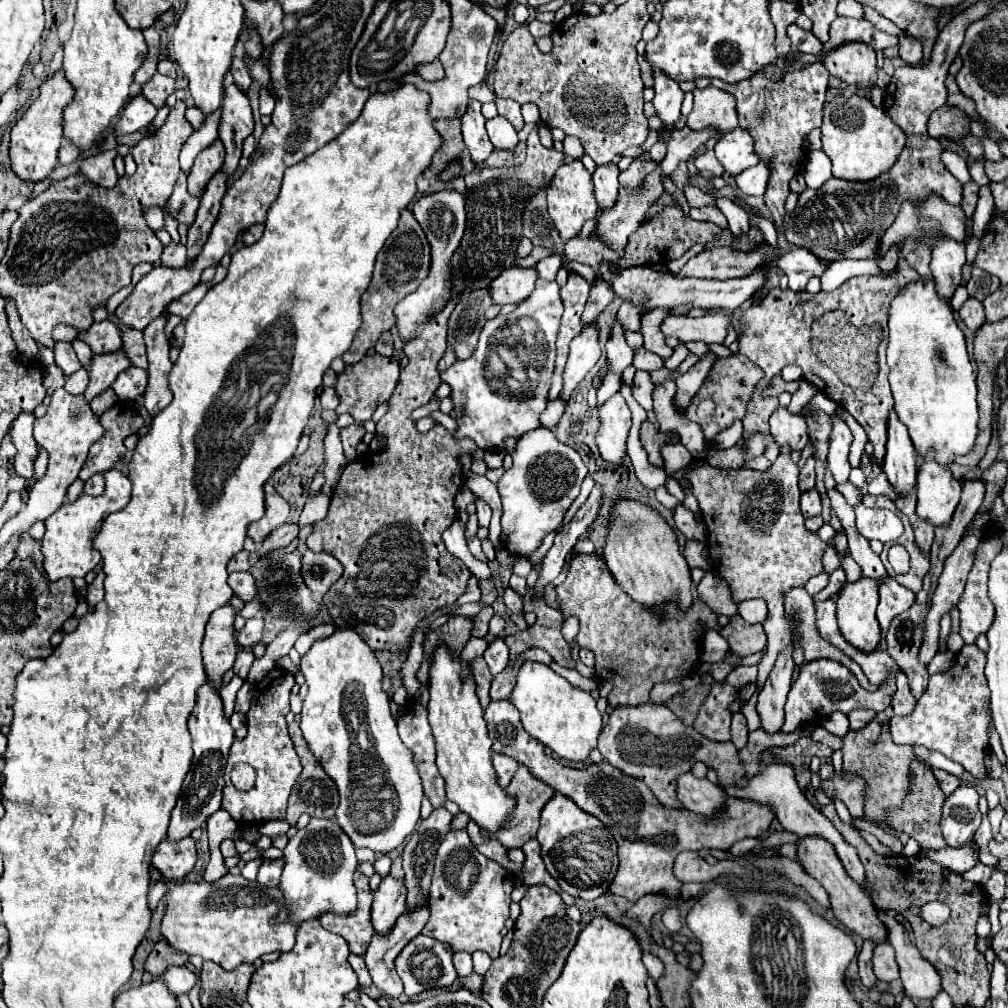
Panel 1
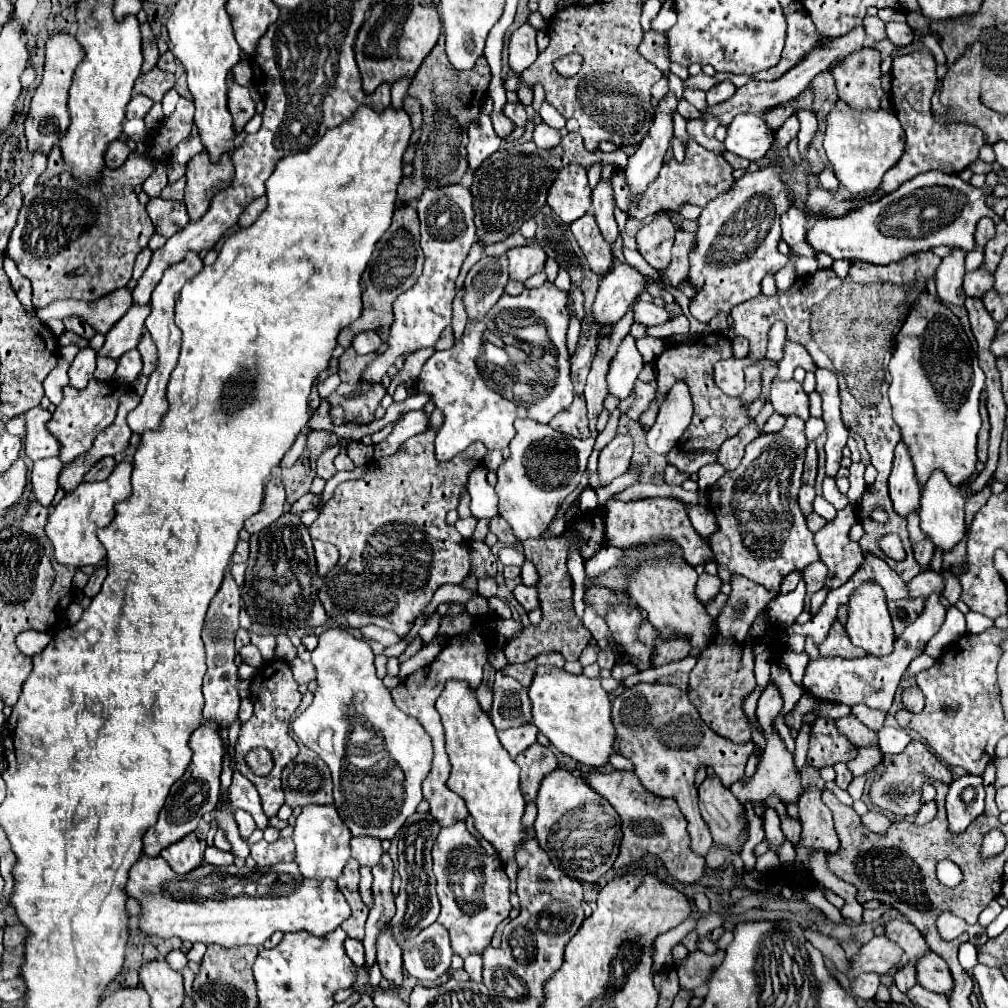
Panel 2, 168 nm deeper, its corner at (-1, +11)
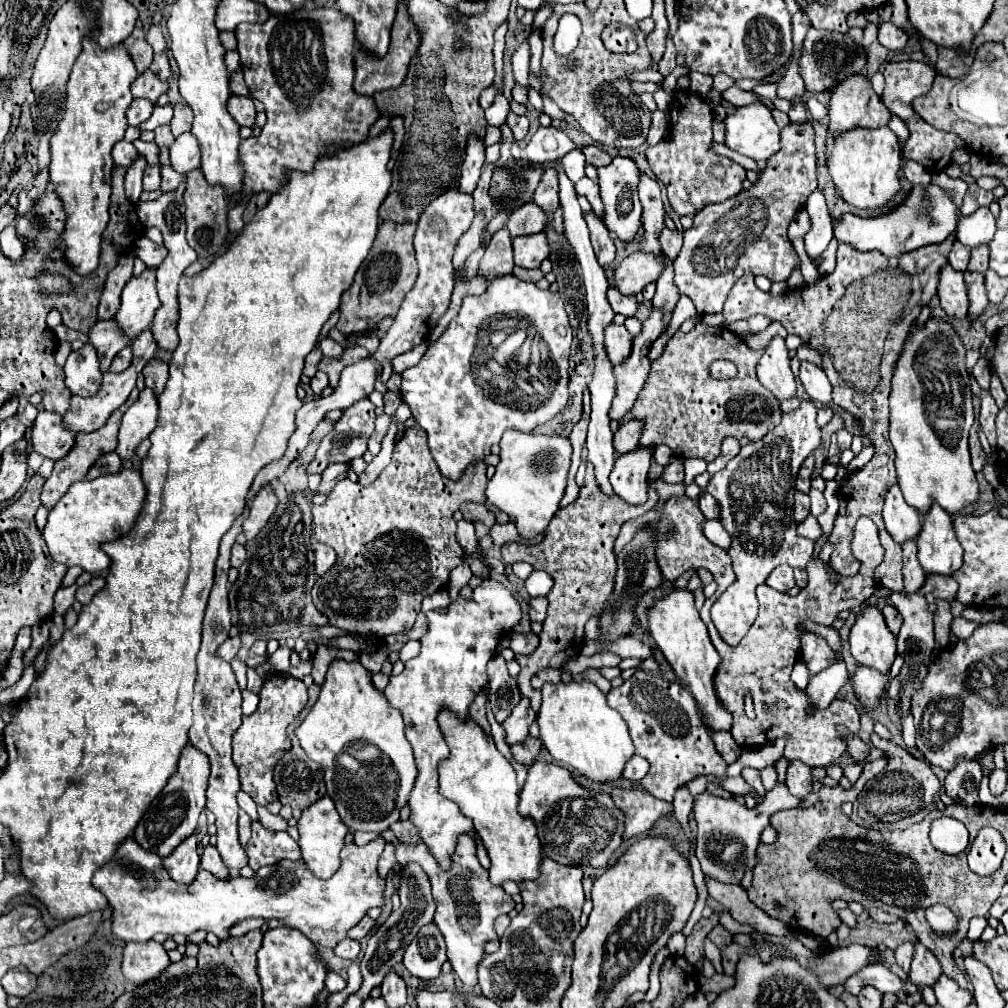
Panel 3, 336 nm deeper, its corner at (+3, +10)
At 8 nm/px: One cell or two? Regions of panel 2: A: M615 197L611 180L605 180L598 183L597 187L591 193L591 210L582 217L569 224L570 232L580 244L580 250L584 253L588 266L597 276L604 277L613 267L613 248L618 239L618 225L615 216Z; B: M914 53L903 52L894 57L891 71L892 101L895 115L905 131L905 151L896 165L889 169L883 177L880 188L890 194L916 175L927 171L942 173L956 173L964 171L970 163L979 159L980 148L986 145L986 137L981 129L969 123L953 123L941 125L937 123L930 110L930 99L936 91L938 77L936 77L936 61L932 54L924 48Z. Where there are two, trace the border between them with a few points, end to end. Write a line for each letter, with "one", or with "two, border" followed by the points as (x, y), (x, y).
A: two, border (590, 210), (599, 228), (599, 233), (606, 241), (612, 244)
B: one

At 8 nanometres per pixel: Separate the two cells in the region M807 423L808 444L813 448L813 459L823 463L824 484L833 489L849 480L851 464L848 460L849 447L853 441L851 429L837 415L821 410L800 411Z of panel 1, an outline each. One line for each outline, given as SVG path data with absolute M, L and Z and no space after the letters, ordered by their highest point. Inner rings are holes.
M804 408L800 411L807 423L808 444L813 448L813 459L823 463L825 468L824 484L826 489L836 488L835 479L828 468L827 454L830 446L832 431L832 415L821 410L809 410Z
M832 415L832 431L827 460L829 471L837 486L849 480L849 472L851 472L852 467L848 456L852 441L853 435L848 425L840 420L837 415Z

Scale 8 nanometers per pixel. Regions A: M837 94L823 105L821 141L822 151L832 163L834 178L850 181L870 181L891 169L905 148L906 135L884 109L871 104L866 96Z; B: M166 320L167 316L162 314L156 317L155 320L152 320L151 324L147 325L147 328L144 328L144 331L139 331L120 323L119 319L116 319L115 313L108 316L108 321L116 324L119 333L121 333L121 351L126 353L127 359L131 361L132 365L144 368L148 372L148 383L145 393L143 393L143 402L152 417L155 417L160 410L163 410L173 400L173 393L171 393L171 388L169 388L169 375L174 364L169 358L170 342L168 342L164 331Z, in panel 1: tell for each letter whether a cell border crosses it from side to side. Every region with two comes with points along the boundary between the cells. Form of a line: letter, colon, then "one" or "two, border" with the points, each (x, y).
A: one
B: two, border (144, 331), (145, 350), (146, 368)

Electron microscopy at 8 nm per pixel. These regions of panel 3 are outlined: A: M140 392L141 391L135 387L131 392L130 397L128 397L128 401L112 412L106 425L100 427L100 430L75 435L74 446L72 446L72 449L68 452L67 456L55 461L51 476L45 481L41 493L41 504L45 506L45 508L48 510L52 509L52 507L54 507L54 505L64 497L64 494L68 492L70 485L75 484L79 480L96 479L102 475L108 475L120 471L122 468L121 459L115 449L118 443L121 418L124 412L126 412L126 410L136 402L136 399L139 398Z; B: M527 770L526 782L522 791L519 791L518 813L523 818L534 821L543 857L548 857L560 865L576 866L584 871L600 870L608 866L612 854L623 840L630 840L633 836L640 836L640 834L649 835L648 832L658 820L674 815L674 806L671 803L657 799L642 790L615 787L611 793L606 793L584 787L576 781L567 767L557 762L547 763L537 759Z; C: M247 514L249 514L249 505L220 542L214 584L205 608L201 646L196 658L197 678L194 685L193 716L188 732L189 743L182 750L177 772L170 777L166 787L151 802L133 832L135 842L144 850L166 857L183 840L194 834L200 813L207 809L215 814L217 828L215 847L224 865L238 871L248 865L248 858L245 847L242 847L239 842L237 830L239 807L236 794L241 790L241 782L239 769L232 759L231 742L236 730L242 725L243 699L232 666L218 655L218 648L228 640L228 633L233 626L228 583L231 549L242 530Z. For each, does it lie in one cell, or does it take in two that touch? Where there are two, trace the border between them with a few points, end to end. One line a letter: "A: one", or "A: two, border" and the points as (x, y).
A: two, border (115, 451), (104, 453), (87, 470), (85, 478)
B: two, border (609, 793), (614, 805), (624, 816), (622, 841)
C: two, border (189, 743), (198, 747), (209, 757), (210, 771), (205, 789), (206, 808)

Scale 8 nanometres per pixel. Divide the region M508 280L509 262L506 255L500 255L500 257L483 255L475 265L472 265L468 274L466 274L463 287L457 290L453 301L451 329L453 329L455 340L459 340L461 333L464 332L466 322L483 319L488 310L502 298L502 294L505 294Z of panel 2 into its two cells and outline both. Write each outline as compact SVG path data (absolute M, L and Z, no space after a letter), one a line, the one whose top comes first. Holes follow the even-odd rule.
M483 255L472 265L463 283L463 302L469 320L481 320L494 306L509 280L509 262L506 255L490 257Z
M465 288L457 290L456 297L453 301L453 317L451 321L451 329L453 329L455 340L459 340L461 333L466 328L466 322L469 321L468 315L465 311L463 297L465 295Z

